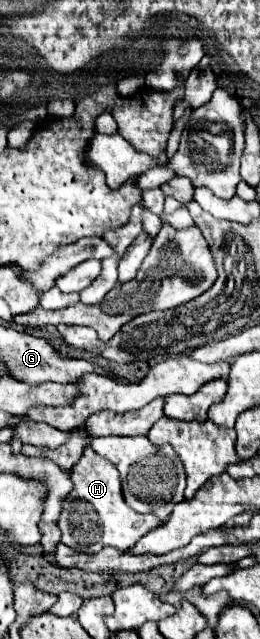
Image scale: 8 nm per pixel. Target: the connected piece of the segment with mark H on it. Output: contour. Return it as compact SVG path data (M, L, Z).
M88 445L80 461L72 467L70 479L74 489L62 501L62 513L56 523L62 531L61 542L70 548L76 545L76 541L80 541L80 551L86 553L96 553L108 545L118 547L120 551L128 551L144 533L162 525L162 521L158 521L154 515L140 515L124 503L116 467L96 455Z

